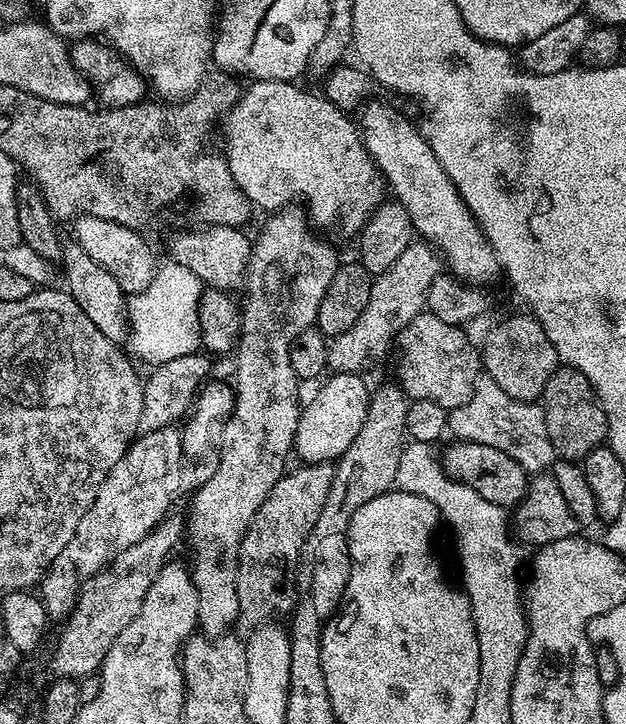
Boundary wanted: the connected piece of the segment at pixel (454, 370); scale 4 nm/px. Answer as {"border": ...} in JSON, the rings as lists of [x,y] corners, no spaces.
{"border":[[[423,311],[415,316],[412,321],[400,331],[398,348],[400,344],[400,377],[398,383],[402,391],[408,396],[409,401],[425,400],[438,402],[438,406],[454,409],[462,406],[462,402],[470,402],[470,394],[474,394],[476,379],[482,375],[482,356],[472,345],[472,340],[467,336],[465,329],[458,324],[442,322],[430,311]]]}

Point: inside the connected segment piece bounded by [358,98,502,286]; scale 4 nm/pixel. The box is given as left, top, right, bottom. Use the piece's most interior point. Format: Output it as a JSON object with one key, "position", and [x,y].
{"position":[411,170]}

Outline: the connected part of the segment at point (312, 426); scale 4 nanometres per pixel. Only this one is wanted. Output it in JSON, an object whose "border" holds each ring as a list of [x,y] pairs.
{"border":[[[332,372],[319,385],[321,388],[313,394],[312,401],[309,404],[307,401],[301,407],[294,452],[295,455],[298,454],[301,456],[301,461],[304,464],[327,464],[329,462],[335,462],[348,449],[350,442],[354,442],[354,437],[358,435],[358,430],[362,430],[362,422],[366,422],[370,384],[367,384],[364,380],[367,379],[358,372]]]}

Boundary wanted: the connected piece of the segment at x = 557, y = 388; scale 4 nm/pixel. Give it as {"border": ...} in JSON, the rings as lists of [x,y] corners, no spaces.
{"border":[[[567,366],[557,367],[542,397],[542,407],[546,418],[546,434],[554,446],[557,457],[569,462],[582,462],[590,450],[601,447],[608,439],[606,414],[600,399],[590,386],[586,374]]]}

